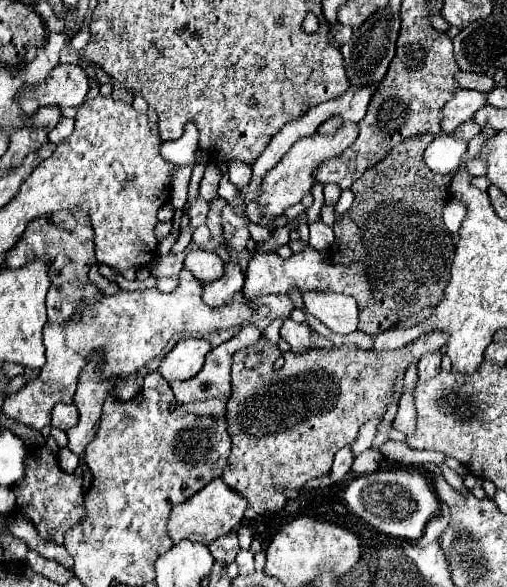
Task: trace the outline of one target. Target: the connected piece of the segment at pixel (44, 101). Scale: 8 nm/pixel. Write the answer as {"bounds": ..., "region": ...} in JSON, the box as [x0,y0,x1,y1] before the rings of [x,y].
{"bounds":[17,65,89,117],"region":[[[57,65],[51,75],[39,85],[27,85],[19,95],[17,103],[23,115],[33,117],[37,109],[57,105],[57,107],[77,107],[85,101],[89,91],[89,81],[79,65]]]}

